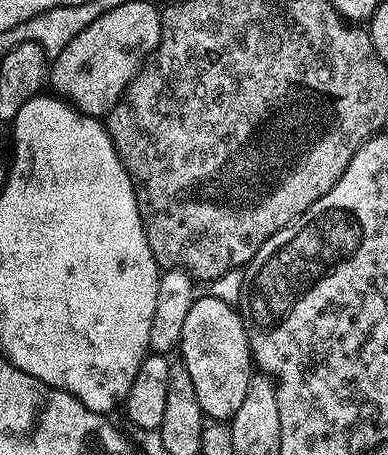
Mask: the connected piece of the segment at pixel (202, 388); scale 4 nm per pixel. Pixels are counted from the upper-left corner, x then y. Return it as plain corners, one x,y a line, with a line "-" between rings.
214,297
193,300
182,325
178,356
186,374
190,374
190,382
194,382
194,394
198,394
198,406
202,406
205,417
231,421
246,398
246,386
250,386
254,371
252,348
239,311

